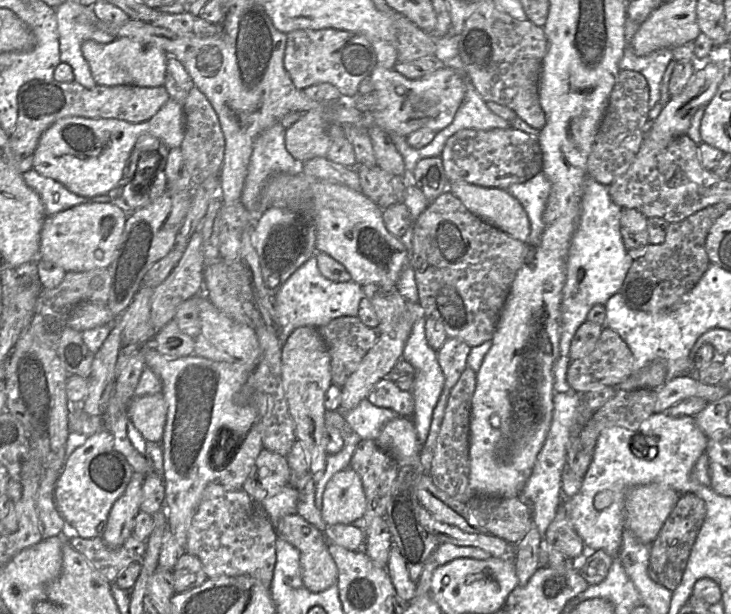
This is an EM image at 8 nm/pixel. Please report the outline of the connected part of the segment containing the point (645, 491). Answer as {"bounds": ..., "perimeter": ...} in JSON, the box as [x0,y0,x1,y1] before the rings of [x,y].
{"bounds":[624,483,679,545],"perimeter":[[[656,483],[631,488],[626,497],[624,527],[639,541],[651,545],[679,498],[676,490]]]}

